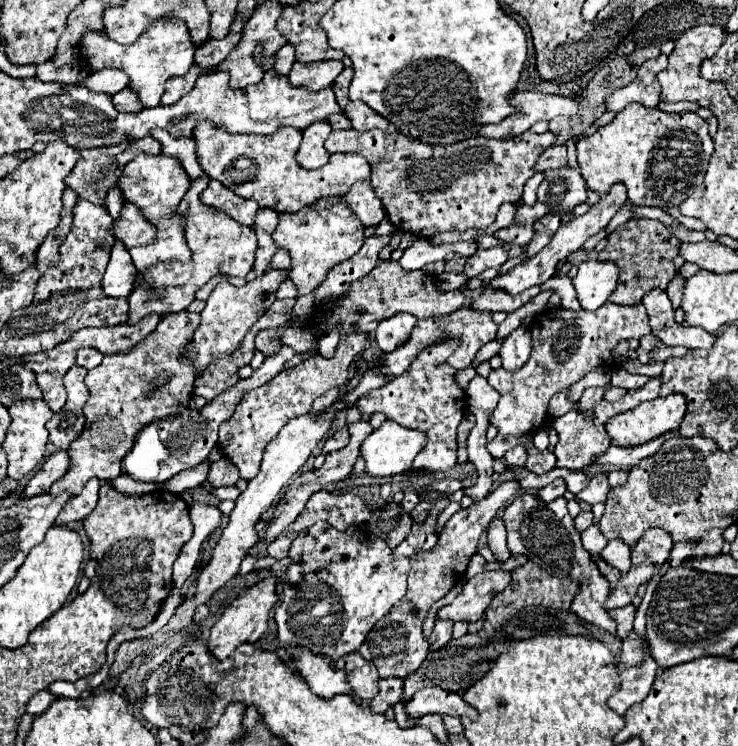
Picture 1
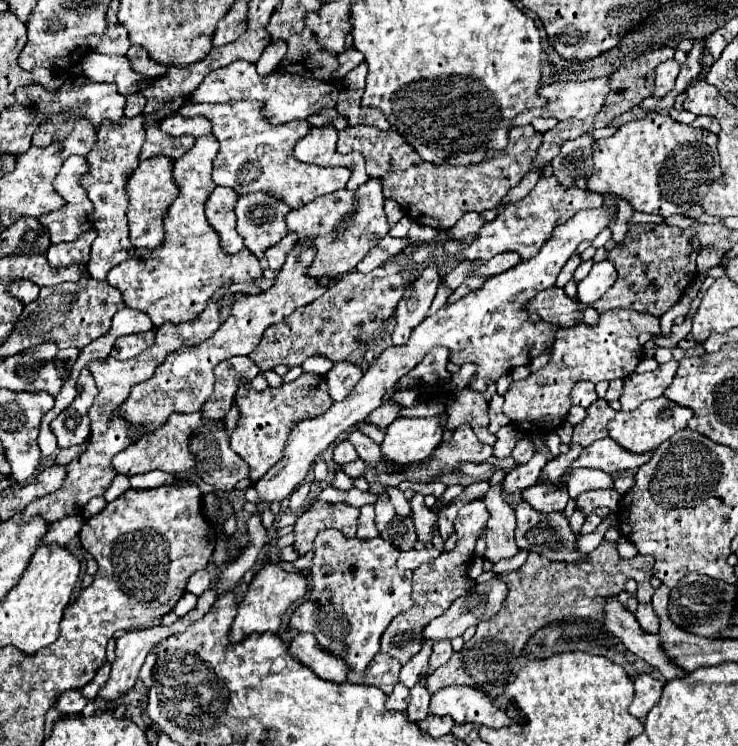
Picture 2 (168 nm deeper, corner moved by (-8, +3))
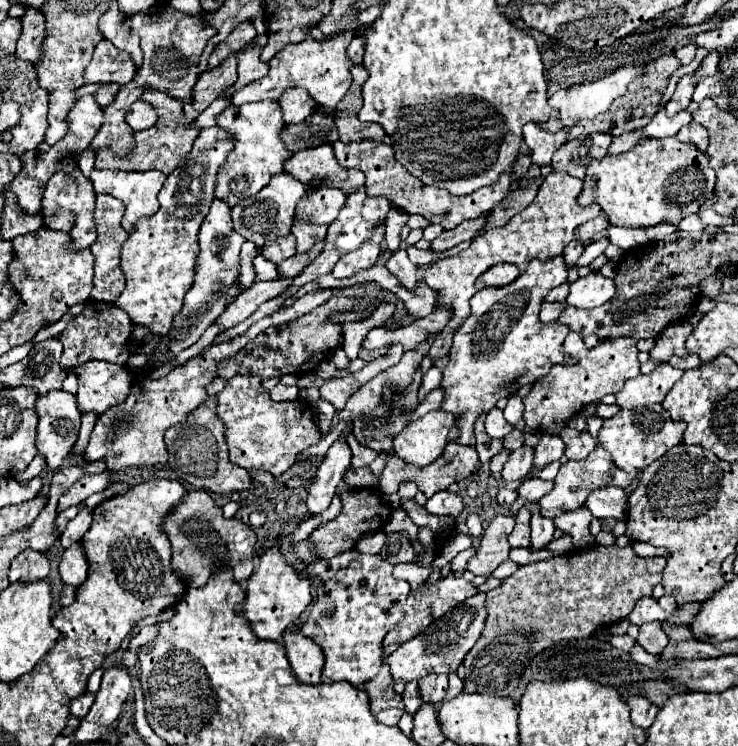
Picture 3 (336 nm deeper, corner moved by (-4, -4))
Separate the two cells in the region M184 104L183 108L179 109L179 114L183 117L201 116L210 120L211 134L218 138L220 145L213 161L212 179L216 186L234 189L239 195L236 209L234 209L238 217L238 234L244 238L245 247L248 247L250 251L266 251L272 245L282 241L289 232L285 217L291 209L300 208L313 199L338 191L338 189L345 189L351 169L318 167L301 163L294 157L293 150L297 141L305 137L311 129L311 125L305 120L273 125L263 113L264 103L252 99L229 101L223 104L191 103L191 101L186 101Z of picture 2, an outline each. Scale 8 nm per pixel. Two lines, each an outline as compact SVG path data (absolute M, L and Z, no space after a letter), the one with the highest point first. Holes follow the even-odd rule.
M246 99L223 104L191 103L186 101L179 114L183 117L201 116L210 120L212 131L218 138L219 151L213 161L212 179L216 186L234 189L239 196L267 191L287 203L291 209L328 193L345 189L350 178L349 168L318 167L301 163L294 157L294 146L310 132L305 120L273 125L263 113L264 103Z
M267 191L239 196L234 211L238 217L238 234L244 238L245 247L248 247L250 251L266 251L272 245L282 241L289 232L285 217L291 211L290 206Z

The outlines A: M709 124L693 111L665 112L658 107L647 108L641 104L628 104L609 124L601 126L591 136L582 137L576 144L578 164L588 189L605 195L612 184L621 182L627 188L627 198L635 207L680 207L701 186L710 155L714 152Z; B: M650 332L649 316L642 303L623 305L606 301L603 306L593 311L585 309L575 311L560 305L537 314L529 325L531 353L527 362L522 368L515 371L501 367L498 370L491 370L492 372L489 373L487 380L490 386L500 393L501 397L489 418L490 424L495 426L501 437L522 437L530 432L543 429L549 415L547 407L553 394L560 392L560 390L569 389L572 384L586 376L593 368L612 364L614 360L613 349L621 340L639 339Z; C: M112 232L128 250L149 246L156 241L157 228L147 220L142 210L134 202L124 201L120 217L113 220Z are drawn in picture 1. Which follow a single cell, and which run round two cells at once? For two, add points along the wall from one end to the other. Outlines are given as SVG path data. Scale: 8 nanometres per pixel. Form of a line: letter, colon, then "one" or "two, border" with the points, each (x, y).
A: one
B: one
C: one

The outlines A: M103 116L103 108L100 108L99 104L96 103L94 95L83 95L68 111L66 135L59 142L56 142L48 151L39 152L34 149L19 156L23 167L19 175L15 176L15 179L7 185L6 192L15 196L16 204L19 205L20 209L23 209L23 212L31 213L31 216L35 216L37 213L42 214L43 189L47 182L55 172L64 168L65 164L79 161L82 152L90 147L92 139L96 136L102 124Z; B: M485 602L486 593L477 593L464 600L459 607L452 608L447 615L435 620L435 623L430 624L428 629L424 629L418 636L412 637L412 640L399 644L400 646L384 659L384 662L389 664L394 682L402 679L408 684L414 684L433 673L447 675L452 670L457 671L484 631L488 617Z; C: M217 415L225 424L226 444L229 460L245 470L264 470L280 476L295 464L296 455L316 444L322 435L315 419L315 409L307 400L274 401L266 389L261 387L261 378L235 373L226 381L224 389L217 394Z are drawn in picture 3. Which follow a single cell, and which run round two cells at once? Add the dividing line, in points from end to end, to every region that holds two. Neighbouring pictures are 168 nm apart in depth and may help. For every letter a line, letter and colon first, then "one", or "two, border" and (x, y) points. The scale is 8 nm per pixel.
A: one
B: one
C: one

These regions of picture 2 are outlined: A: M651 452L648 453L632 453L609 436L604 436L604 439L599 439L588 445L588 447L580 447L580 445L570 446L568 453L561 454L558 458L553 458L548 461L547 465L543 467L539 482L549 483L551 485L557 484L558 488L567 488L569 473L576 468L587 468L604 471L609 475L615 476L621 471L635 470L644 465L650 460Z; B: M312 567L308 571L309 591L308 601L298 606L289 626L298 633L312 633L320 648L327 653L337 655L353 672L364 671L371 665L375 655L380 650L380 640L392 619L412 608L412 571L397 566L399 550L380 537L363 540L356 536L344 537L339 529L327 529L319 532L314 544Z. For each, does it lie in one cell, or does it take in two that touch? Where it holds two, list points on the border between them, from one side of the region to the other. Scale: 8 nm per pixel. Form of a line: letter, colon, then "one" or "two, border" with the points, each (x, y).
A: two, border (583, 447), (570, 466), (559, 477), (557, 483)
B: one

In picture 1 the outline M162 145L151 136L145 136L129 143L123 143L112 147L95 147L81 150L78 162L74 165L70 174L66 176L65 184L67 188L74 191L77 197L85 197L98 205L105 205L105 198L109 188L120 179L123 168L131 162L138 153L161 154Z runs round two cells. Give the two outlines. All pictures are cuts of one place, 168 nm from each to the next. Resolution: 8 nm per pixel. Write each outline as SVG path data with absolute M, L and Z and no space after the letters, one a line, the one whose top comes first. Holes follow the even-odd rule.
M145 136L137 140L132 140L127 143L127 148L124 149L122 153L116 157L117 167L121 170L131 162L138 153L146 153L146 154L161 154L162 145L160 142L151 136Z
M127 143L112 147L95 147L81 150L78 162L74 165L70 174L66 176L67 188L74 191L77 197L85 197L98 205L105 205L105 198L109 188L120 179L122 170L117 167L116 157L127 148Z

